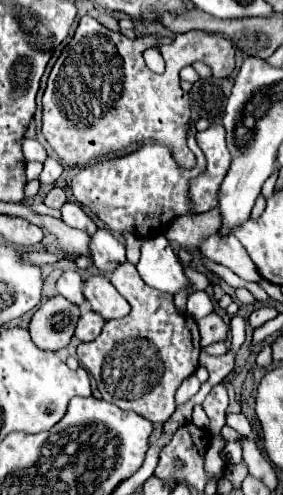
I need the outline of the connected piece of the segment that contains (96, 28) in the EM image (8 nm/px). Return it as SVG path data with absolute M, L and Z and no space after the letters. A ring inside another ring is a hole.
M82 17L78 29L70 43L62 49L58 61L52 67L48 77L48 87L42 97L42 135L54 153L60 157L62 163L68 167L84 167L94 159L102 159L110 153L122 151L134 143L142 141L156 141L168 145L174 151L174 159L182 167L192 167L196 163L192 151L186 147L186 133L190 121L190 99L180 87L180 69L192 65L194 61L204 61L210 65L216 77L230 77L234 71L234 43L220 33L208 31L188 31L184 35L174 37L170 43L160 43L152 35L128 39L116 31L106 29L92 17ZM156 47L162 51L166 61L166 71L162 75L152 73L142 57L142 51Z

